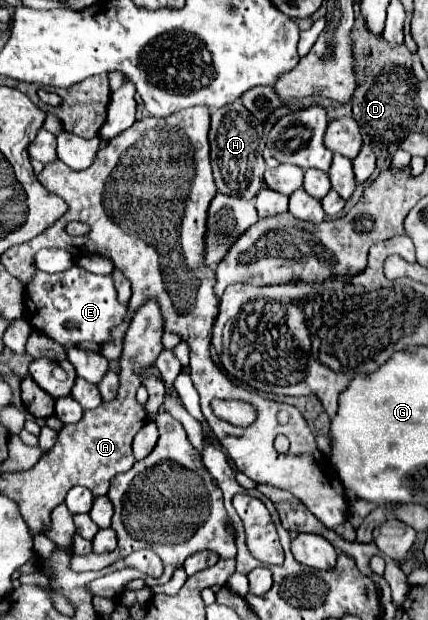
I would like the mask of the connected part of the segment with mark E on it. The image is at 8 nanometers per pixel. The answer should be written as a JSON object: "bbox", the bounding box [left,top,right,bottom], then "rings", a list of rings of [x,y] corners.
{"bbox":[24,266,128,344],"rings":[[[80,266],[60,274],[36,272],[24,292],[24,306],[32,328],[44,330],[44,334],[60,344],[106,344],[112,340],[112,328],[122,324],[128,312],[128,304],[118,300],[112,276],[98,276]]]}

